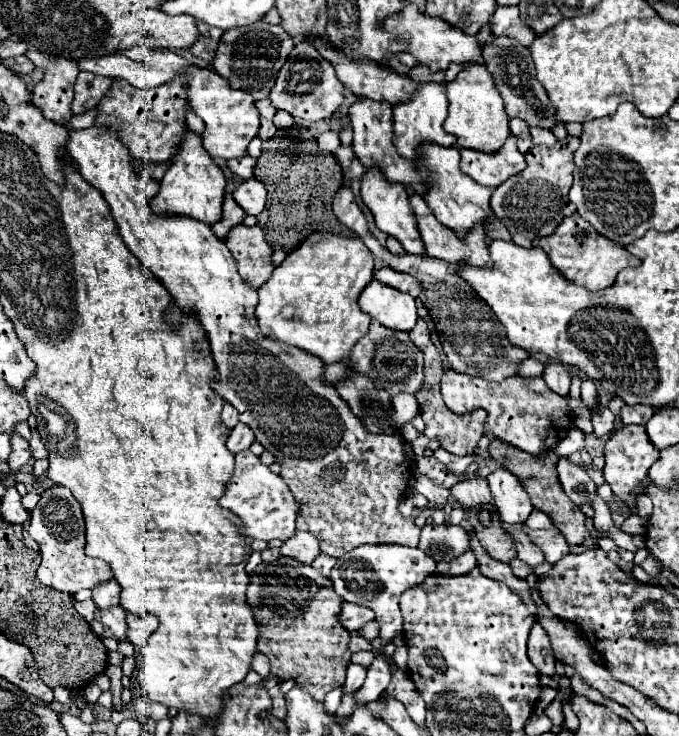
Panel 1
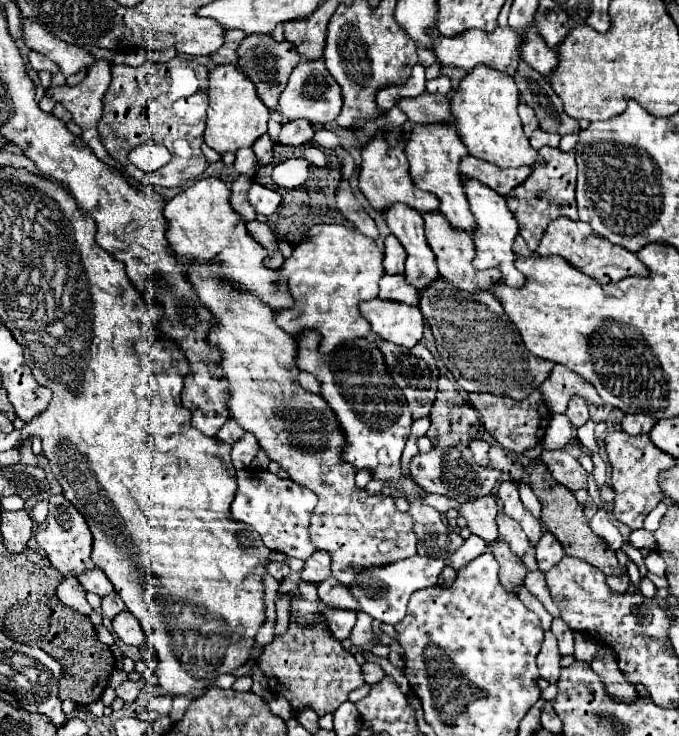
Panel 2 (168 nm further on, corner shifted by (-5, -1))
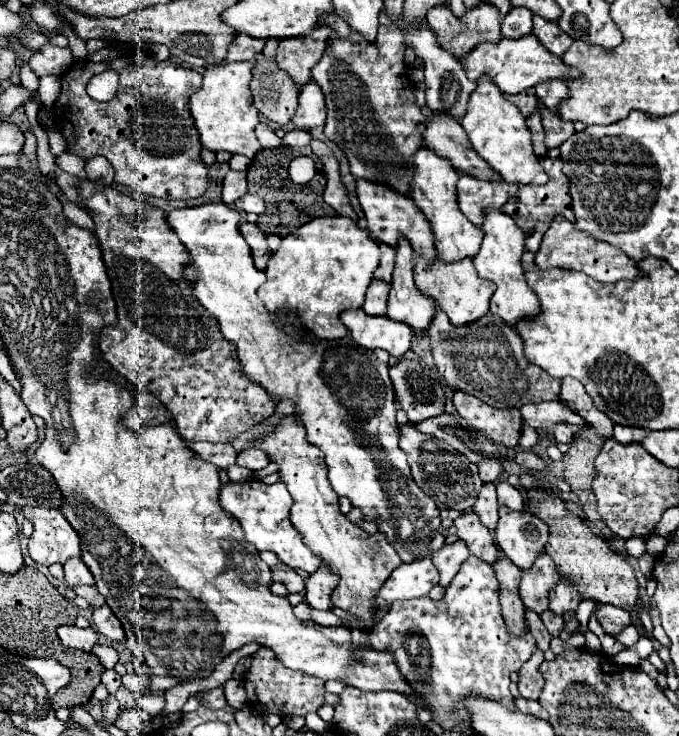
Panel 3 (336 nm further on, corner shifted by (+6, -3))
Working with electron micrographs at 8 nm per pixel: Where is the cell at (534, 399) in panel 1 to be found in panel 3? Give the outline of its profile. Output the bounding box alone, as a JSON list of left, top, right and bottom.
[452,391,522,449]

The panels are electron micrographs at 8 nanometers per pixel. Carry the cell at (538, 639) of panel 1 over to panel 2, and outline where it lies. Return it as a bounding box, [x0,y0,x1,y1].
[537,631,561,683]

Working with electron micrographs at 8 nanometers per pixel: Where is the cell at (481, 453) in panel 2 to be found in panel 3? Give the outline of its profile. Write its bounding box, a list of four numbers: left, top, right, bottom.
[478,459,504,481]

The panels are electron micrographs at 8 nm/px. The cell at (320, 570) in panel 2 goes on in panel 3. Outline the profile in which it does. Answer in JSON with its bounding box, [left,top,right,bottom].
[306,567,336,609]

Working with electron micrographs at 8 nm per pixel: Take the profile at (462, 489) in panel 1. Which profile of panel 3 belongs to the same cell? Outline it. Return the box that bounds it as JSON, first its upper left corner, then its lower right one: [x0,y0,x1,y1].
[454,513,500,565]

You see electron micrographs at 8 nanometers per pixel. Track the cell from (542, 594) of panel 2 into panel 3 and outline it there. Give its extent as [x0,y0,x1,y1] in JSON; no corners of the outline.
[540,611,564,637]

